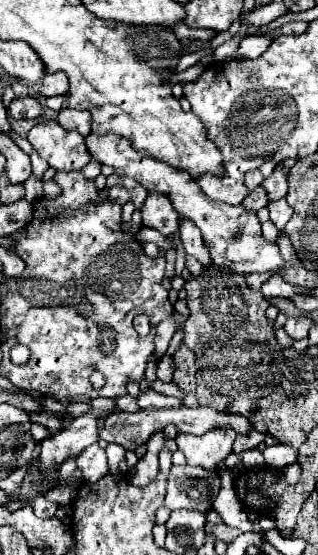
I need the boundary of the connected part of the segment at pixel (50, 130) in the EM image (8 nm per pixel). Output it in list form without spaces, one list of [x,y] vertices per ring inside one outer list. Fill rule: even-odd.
[[[57,121],[37,123],[29,131],[27,139],[33,149],[57,171],[81,171],[91,161],[83,135],[63,129]]]

